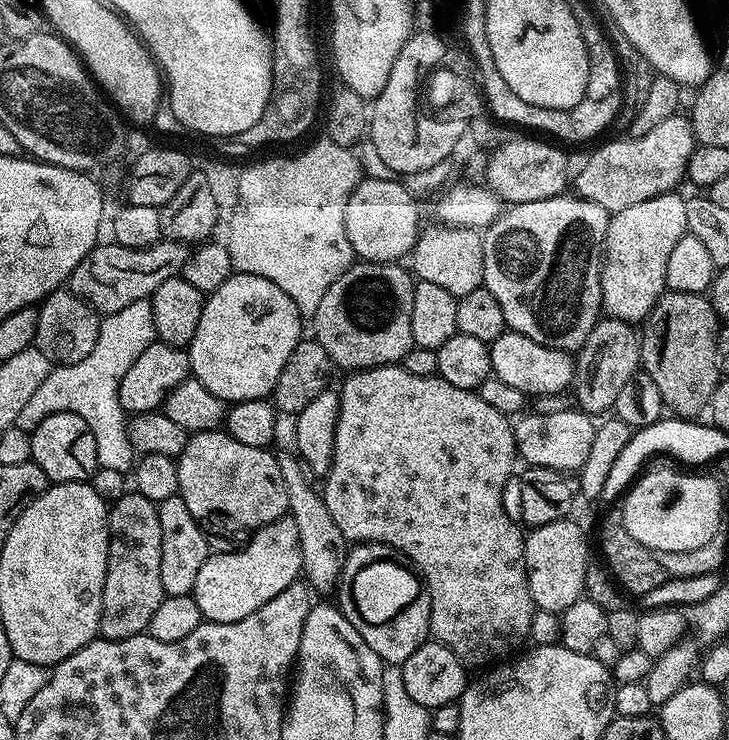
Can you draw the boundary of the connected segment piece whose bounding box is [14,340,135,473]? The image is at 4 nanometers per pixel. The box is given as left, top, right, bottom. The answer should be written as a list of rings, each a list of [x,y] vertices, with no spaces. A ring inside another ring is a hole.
[[[97,340],[94,349],[81,362],[55,365],[33,397],[26,402],[25,408],[21,409],[14,426],[31,432],[51,414],[78,414],[94,433],[100,467],[127,473],[133,467],[135,452],[129,442],[128,416],[118,398],[122,376],[112,376],[112,368],[104,372],[104,364],[108,364],[108,360],[104,360],[104,348],[100,348],[100,341]]]

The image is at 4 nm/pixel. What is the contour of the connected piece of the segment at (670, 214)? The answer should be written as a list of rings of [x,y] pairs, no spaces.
[[[673,190],[646,198],[635,206],[626,206],[608,217],[608,229],[602,249],[600,306],[605,317],[635,325],[648,319],[652,307],[666,291],[666,262],[678,238],[687,233],[686,199]]]

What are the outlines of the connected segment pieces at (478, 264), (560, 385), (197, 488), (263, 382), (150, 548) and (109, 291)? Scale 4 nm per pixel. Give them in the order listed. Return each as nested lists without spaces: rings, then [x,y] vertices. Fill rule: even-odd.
[[[437,223],[436,228],[425,227],[410,253],[410,271],[417,281],[434,282],[442,290],[450,290],[454,297],[478,290],[484,282],[484,238],[477,229],[455,228]]]
[[[505,330],[497,340],[492,341],[488,353],[492,363],[492,375],[509,386],[514,386],[514,390],[522,390],[525,397],[565,393],[573,387],[576,361],[571,352],[542,346],[542,342],[534,342],[534,338],[526,338],[517,332]]]
[[[226,430],[215,432],[193,432],[186,446],[175,457],[178,474],[178,494],[182,502],[194,514],[194,518],[205,529],[216,532],[245,532],[251,534],[257,528],[265,528],[280,520],[288,512],[286,482],[282,482],[282,470],[278,470],[276,456],[268,448],[246,446],[238,438],[230,438]]]
[[[236,272],[229,276],[226,282],[222,282],[222,286],[218,286],[218,290],[207,293],[204,309],[202,310],[202,318],[198,318],[198,330],[194,330],[194,338],[186,349],[190,362],[192,363],[191,375],[198,382],[202,382],[202,386],[206,386],[206,390],[210,390],[210,394],[214,394],[225,402],[235,402],[237,400],[263,400],[271,397],[274,386],[278,382],[278,374],[282,374],[282,366],[286,366],[286,358],[290,358],[290,354],[294,354],[294,346],[298,346],[298,342],[302,338],[300,320],[302,321],[300,309],[296,307],[295,302],[293,302],[282,290],[278,290],[278,286],[274,286],[274,282],[270,282],[266,278],[258,278],[254,274]]]
[[[128,490],[124,496],[118,498],[108,509],[108,565],[106,566],[106,586],[102,590],[102,614],[100,615],[99,635],[105,640],[125,640],[147,633],[150,618],[154,618],[154,610],[164,600],[165,595],[162,590],[162,526],[158,523],[157,501],[143,496],[141,492]]]
[[[167,238],[145,248],[131,248],[115,242],[104,243],[97,243],[90,254],[78,262],[70,277],[71,292],[81,296],[91,308],[104,316],[130,306],[130,302],[151,298],[162,282],[172,276],[180,276],[180,267],[186,262],[190,251],[189,245]]]

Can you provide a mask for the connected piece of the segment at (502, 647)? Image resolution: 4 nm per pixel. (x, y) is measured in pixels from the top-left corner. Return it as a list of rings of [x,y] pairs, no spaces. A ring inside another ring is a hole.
[[[399,363],[384,364],[380,368],[364,368],[361,372],[348,372],[345,377],[344,385],[339,385],[338,388],[340,409],[334,430],[334,458],[328,475],[322,480],[324,484],[322,495],[326,502],[326,510],[330,510],[330,518],[334,518],[338,530],[342,530],[345,541],[385,544],[395,552],[399,552],[415,569],[428,590],[430,598],[428,626],[435,643],[445,644],[466,666],[472,664],[492,666],[511,657],[517,651],[515,648],[528,640],[534,611],[524,561],[525,533],[520,532],[521,525],[511,520],[502,506],[502,490],[514,474],[515,468],[512,467],[518,464],[513,421],[498,410],[494,410],[494,406],[482,402],[479,391],[461,390],[458,386],[450,386],[450,382],[446,382],[438,374],[435,376],[410,374],[410,370],[406,370]]]

